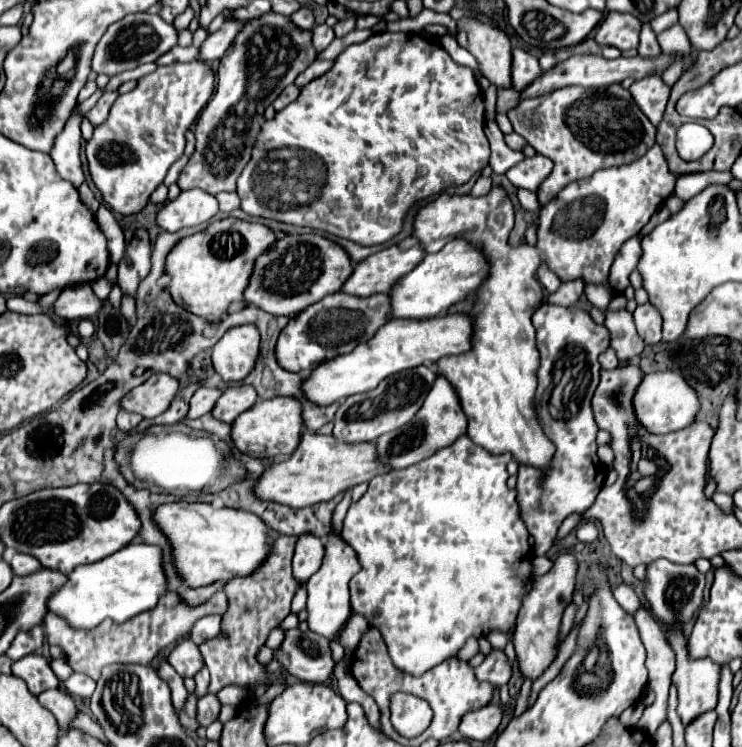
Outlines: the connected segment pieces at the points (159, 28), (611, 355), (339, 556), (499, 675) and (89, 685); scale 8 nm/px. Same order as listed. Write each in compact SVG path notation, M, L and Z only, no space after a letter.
M146 12L144 14L128 14L122 20L114 22L106 30L106 34L100 38L100 42L96 44L90 68L96 74L116 76L124 70L132 70L140 64L156 62L156 58L166 54L166 50L170 50L172 46L176 46L176 28L172 24L164 22L156 14L146 14Z
M608 348L606 352L602 352L602 354L600 354L600 364L602 364L602 368L606 368L606 370L616 368L616 366L620 364L620 360L618 360L618 356L616 356L616 350Z
M330 534L326 538L326 556L324 562L320 566L320 570L308 580L306 588L308 588L308 626L312 632L334 640L340 632L340 628L344 626L344 622L348 620L348 616L352 614L352 604L350 604L350 590L348 590L348 582L352 578L352 574L356 574L356 570L360 570L356 552L346 546L346 542L342 542L342 538Z
M492 650L492 654L474 670L480 682L488 682L496 688L504 686L512 676L512 666L508 664L502 650Z
M74 672L70 678L66 678L66 680L62 682L62 688L64 688L68 694L72 694L72 696L90 698L92 692L94 692L94 688L96 688L96 682L94 682L92 678L88 678L88 676L84 676L84 674L76 674L76 672Z

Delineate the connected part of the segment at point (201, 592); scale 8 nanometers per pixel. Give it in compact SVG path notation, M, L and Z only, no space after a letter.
M222 584L216 586L204 586L204 588L186 588L180 592L180 598L186 606L200 606L204 604L216 590L220 590Z

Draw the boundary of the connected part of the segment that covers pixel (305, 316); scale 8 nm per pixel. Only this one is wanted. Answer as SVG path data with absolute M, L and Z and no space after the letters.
M346 292L330 294L288 322L276 342L276 358L280 360L280 366L290 372L314 370L322 362L328 362L340 354L348 354L358 344L368 342L384 324L390 322L390 318L392 304L388 294L372 294L366 298Z

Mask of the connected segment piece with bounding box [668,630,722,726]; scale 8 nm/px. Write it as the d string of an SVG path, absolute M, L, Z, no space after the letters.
M670 632L668 640L672 642L672 648L676 650L676 672L672 676L672 682L678 686L678 694L680 694L680 704L678 704L678 714L682 716L684 726L692 724L694 718L710 712L716 708L718 704L718 686L720 686L720 670L722 666L714 664L710 658L702 658L702 660L688 660L686 654L686 640L684 634L678 632Z

